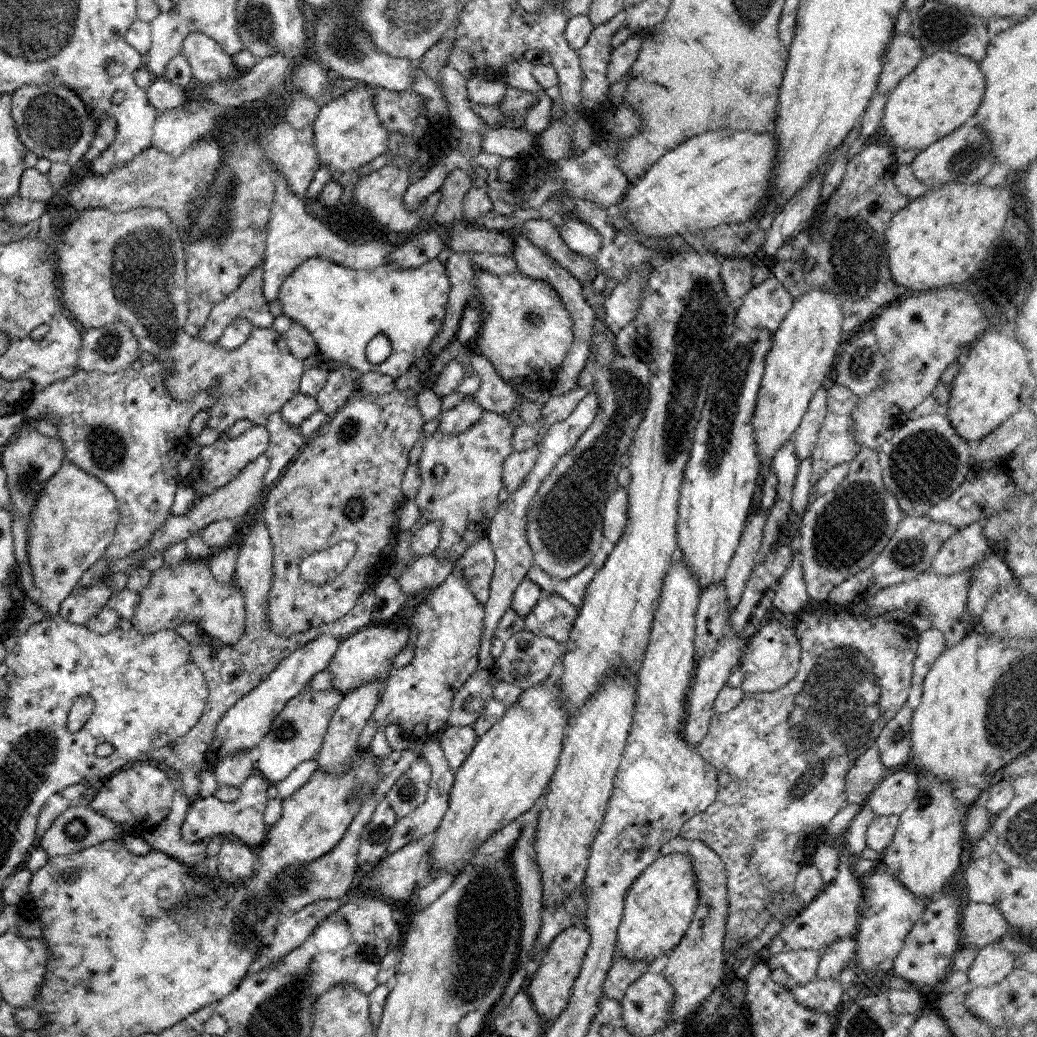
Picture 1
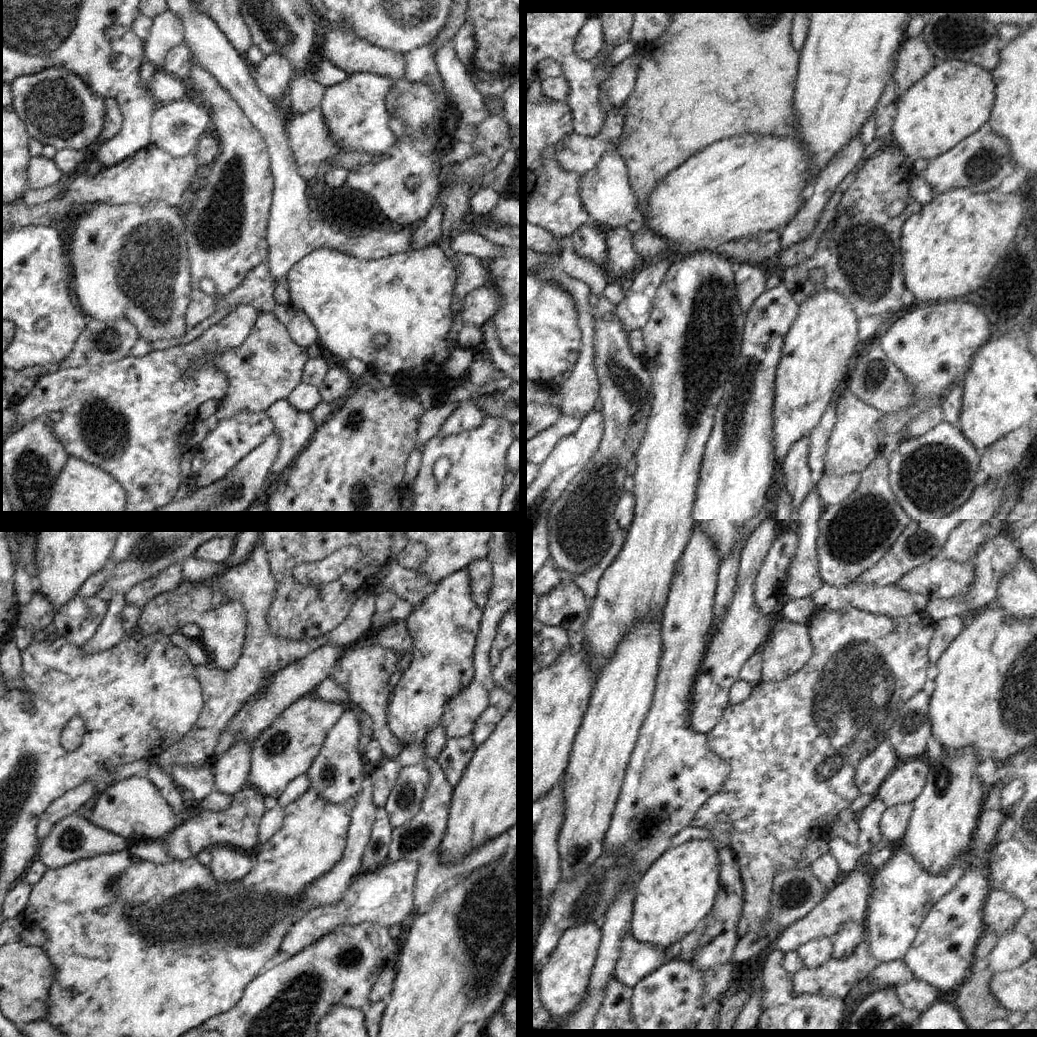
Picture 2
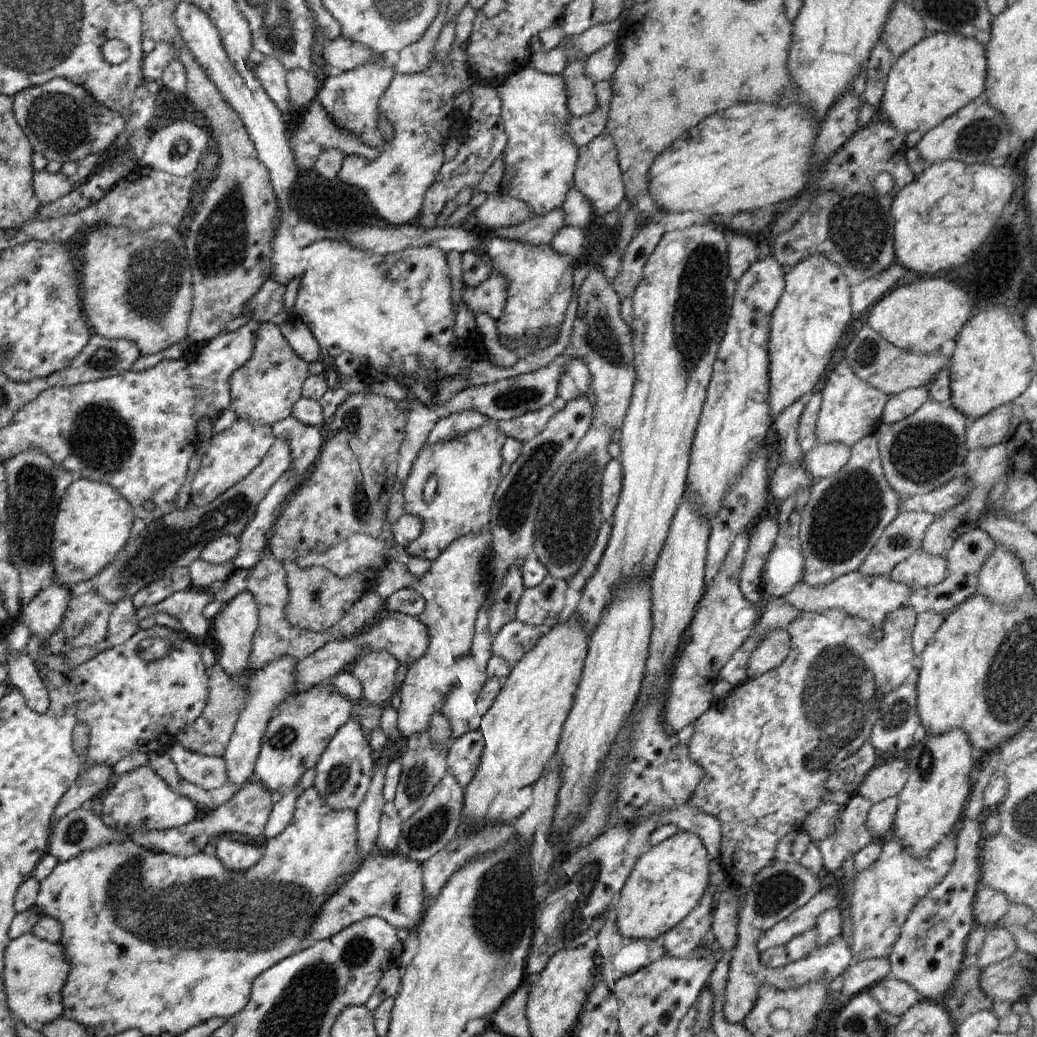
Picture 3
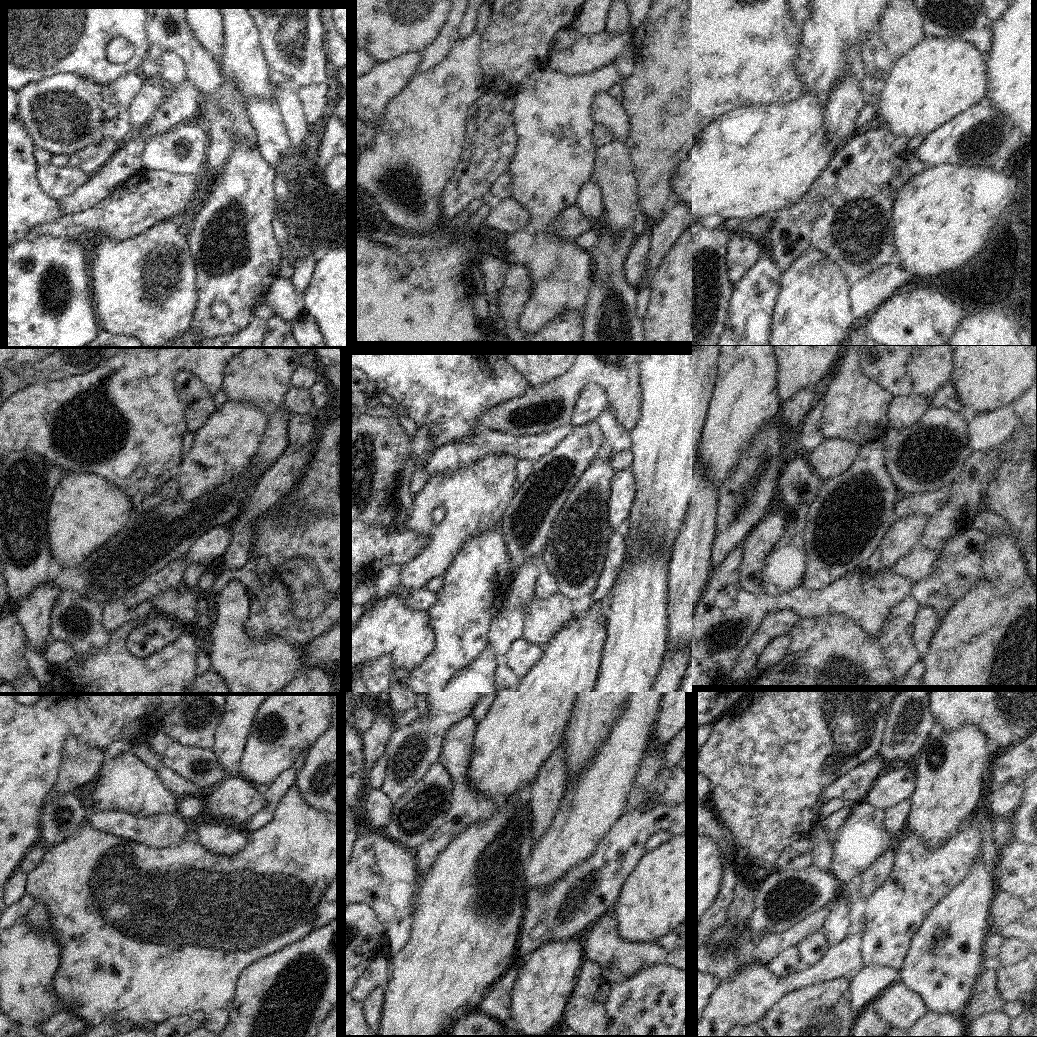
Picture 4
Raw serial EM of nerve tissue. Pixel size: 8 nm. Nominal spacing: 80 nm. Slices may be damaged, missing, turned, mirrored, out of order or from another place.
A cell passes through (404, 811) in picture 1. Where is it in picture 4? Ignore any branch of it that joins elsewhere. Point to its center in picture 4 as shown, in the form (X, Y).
(453, 694)

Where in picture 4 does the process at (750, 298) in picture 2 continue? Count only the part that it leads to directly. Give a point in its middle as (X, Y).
(743, 252)

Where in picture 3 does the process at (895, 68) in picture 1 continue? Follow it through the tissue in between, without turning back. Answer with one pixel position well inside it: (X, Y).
(904, 28)

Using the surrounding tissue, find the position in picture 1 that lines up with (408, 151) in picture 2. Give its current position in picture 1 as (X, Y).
(406, 159)

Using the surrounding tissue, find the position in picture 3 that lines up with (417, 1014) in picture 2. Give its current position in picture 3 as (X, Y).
(424, 1011)

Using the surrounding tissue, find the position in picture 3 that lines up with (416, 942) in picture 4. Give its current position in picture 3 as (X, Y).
(427, 954)

